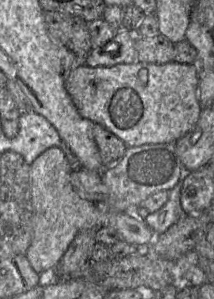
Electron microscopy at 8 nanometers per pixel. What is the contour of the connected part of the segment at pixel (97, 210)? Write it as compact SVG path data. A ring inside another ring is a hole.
M63 149L46 150L30 165L32 240L26 258L38 272L54 271L75 236L88 229L114 228L121 240L146 249L154 240L152 229L133 212L110 212L106 203L93 203L79 197L70 183L71 167Z

